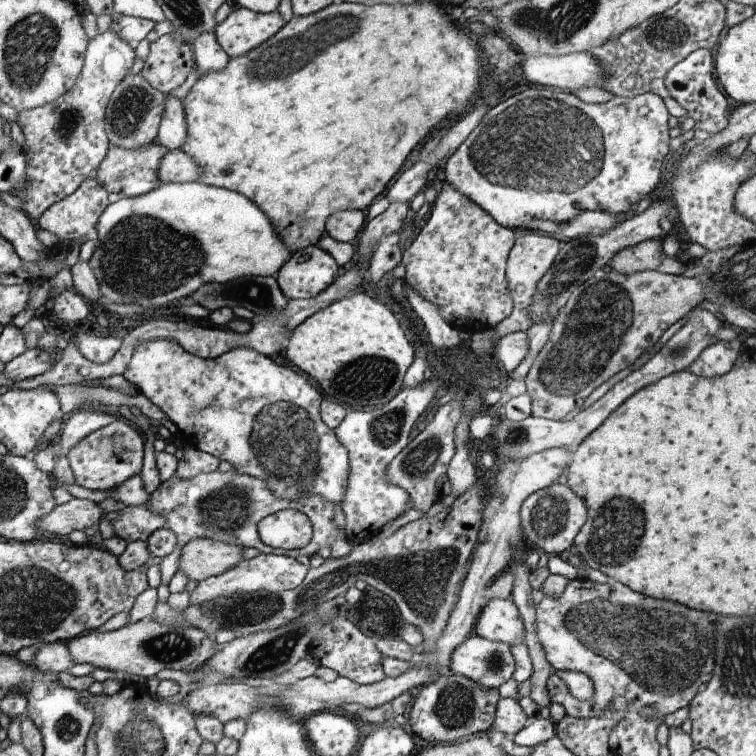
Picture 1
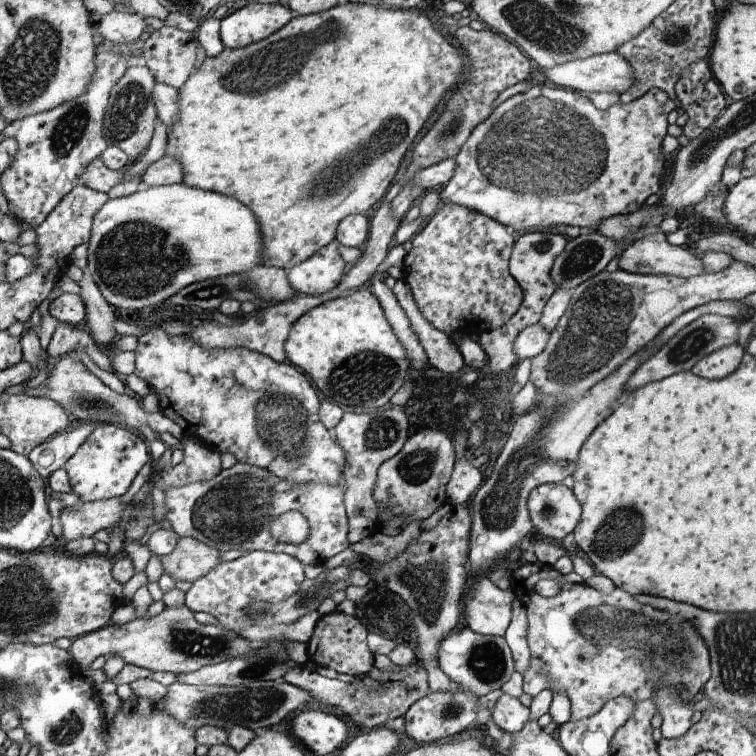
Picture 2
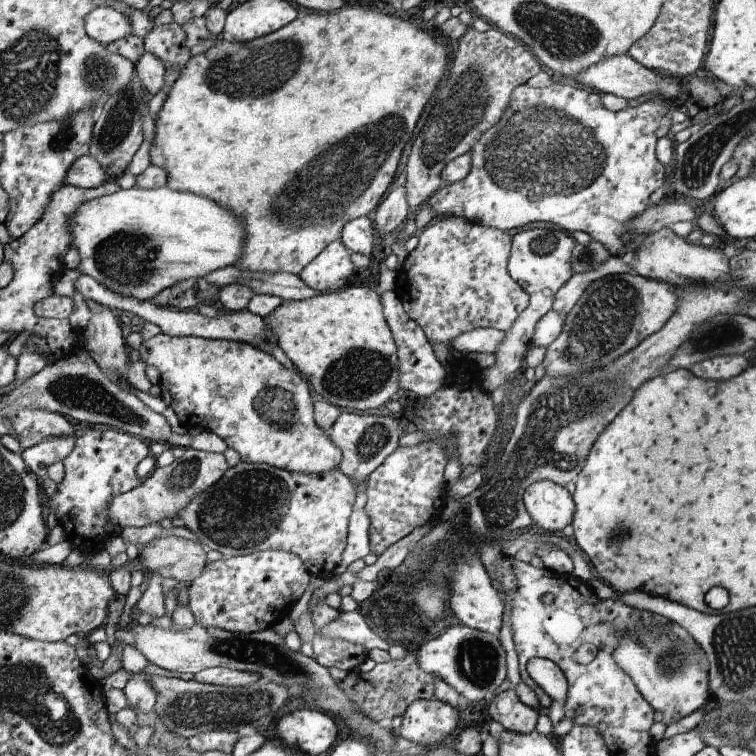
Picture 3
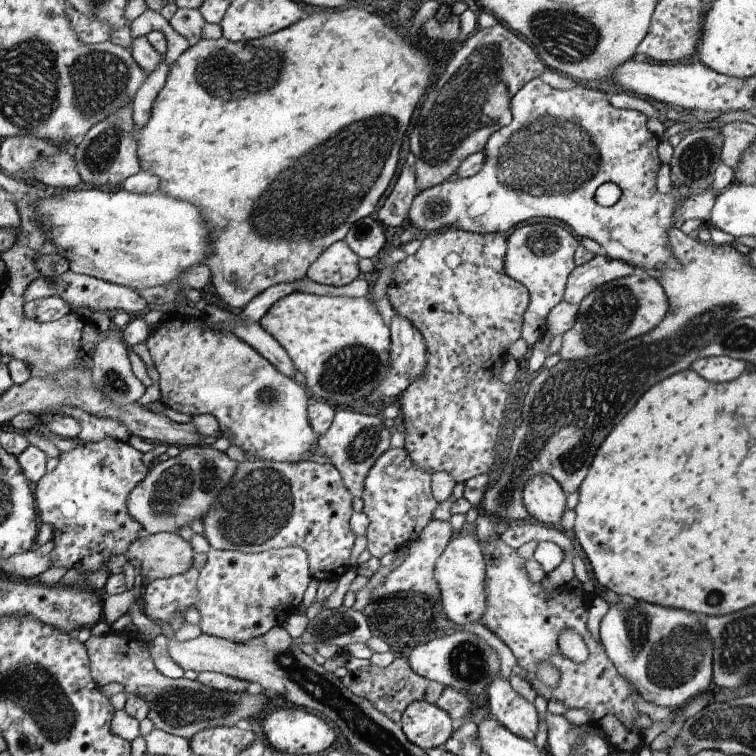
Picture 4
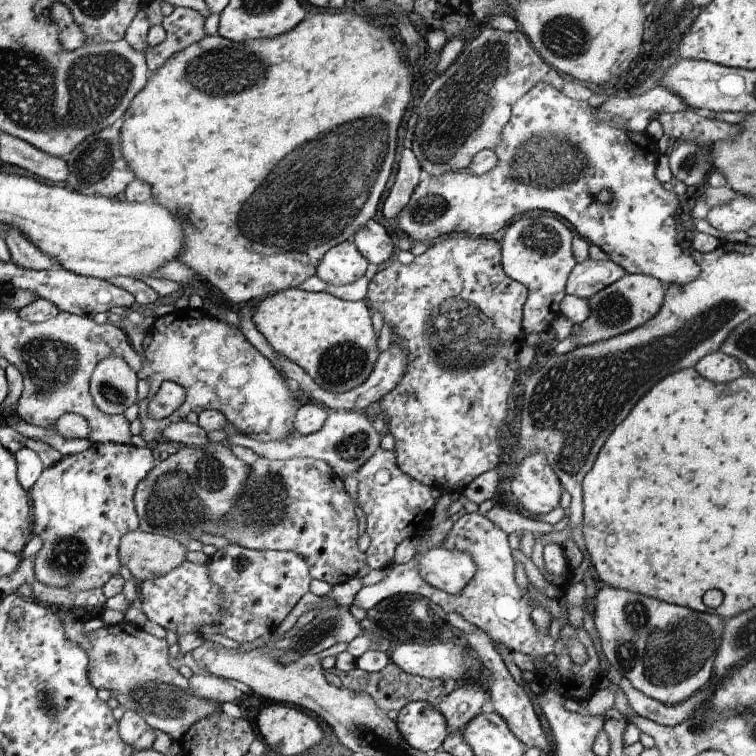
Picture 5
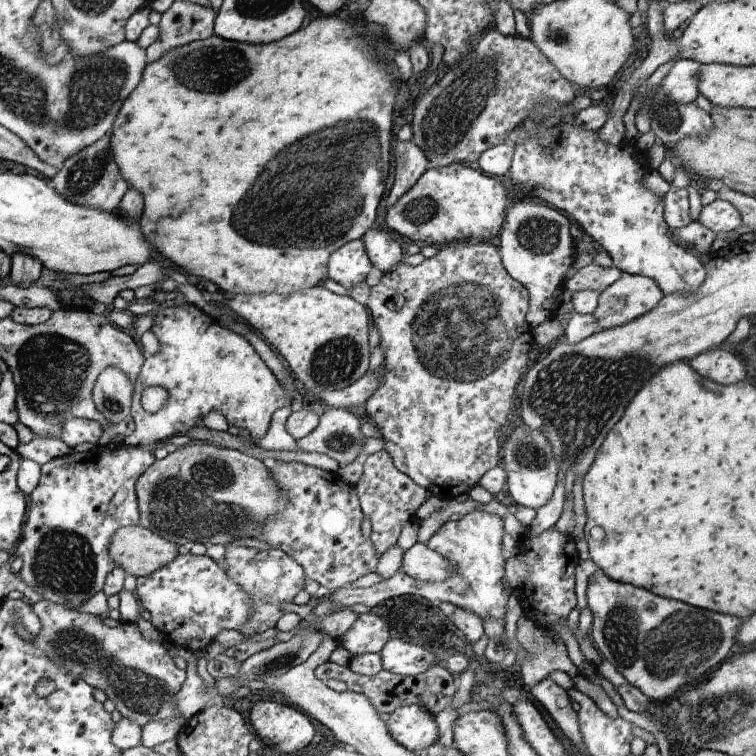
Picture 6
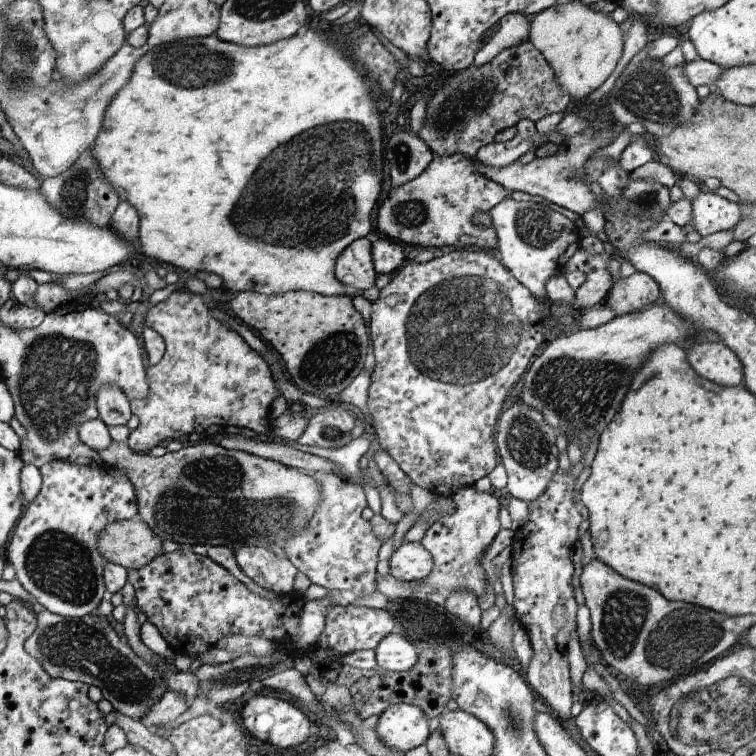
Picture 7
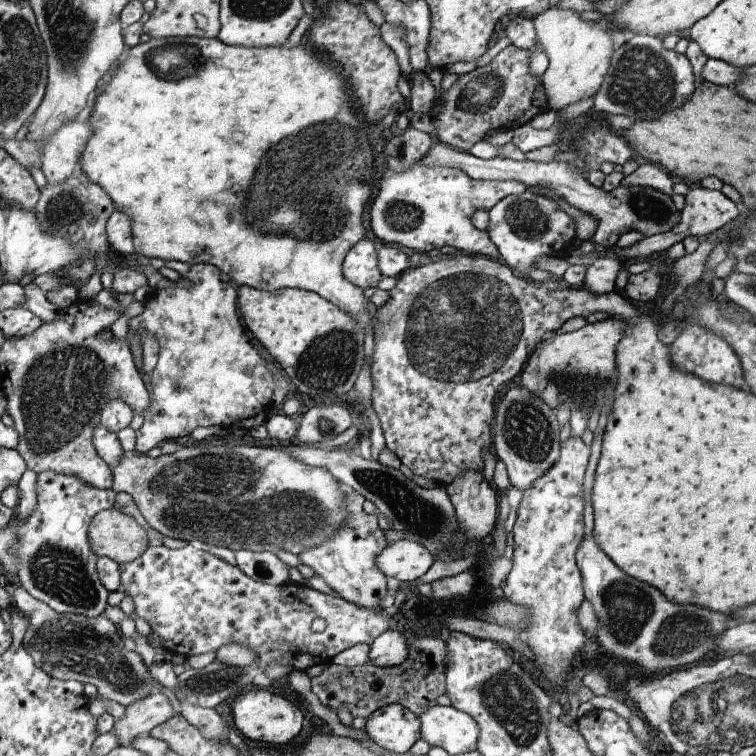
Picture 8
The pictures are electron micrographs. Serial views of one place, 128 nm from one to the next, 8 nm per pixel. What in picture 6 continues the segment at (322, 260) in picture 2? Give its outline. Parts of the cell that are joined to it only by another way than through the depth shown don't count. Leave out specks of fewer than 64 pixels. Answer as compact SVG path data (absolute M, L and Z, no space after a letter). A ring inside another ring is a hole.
M362 239L351 240L334 252L329 260L329 278L347 289L359 287L372 272L370 256Z

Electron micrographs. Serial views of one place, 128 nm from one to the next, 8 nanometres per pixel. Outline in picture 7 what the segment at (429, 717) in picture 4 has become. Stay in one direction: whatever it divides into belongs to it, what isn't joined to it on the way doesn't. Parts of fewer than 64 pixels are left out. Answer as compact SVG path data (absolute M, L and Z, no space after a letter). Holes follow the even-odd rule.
M398 703L379 715L375 729L389 749L406 753L428 740L430 728L427 720L426 713L418 706Z

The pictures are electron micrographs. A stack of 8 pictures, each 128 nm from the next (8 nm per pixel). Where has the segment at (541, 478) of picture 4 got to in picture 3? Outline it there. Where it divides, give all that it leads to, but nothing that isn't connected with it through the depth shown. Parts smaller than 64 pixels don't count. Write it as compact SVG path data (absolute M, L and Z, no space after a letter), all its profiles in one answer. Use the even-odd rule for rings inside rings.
M544 479L532 483L527 488L523 502L526 504L526 510L532 515L532 520L535 520L535 528L542 532L562 533L564 526L573 521L575 502L566 487L558 486L554 481Z

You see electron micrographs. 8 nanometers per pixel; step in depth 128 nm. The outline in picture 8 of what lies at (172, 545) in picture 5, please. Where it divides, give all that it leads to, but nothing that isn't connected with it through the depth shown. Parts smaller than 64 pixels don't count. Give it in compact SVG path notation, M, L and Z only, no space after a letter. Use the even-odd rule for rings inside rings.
M115 507L94 516L87 535L92 549L99 557L111 558L119 565L135 561L149 547L149 536L144 528L134 517Z

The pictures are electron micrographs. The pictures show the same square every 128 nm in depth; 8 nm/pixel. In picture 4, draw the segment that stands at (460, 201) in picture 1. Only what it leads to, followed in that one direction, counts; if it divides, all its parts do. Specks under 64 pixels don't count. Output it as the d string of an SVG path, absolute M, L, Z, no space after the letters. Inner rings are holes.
M444 227L436 232L422 234L421 248L413 255L396 263L386 296L392 310L406 317L423 336L428 363L412 384L394 401L402 408L402 420L407 450L416 468L429 472L448 472L456 482L467 482L475 476L487 474L496 460L496 438L500 420L506 410L508 390L500 382L500 368L508 348L520 338L523 330L522 314L530 306L530 292L520 281L509 277L504 268L507 248L504 234L469 233L456 227Z

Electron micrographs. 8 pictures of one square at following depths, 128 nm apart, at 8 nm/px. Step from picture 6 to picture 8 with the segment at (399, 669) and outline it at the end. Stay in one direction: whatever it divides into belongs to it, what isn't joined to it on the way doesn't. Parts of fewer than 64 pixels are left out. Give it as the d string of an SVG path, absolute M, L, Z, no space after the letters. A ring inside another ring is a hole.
M388 628L372 644L369 644L368 660L378 668L390 668L407 659L409 646L398 631Z

